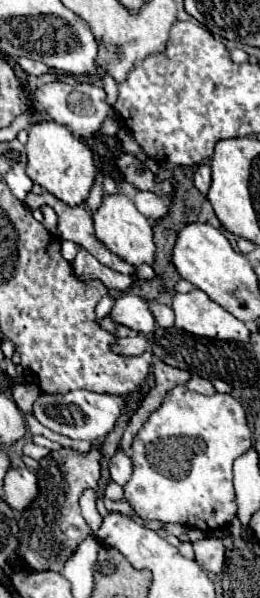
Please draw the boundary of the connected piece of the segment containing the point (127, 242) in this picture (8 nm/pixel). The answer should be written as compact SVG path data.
M111 195L111 197L103 197L103 203L99 207L99 211L93 215L95 221L95 235L97 239L111 251L115 253L119 259L139 267L143 263L153 265L155 261L155 245L153 245L153 229L149 225L149 221L137 211L135 203L125 197L125 195Z

